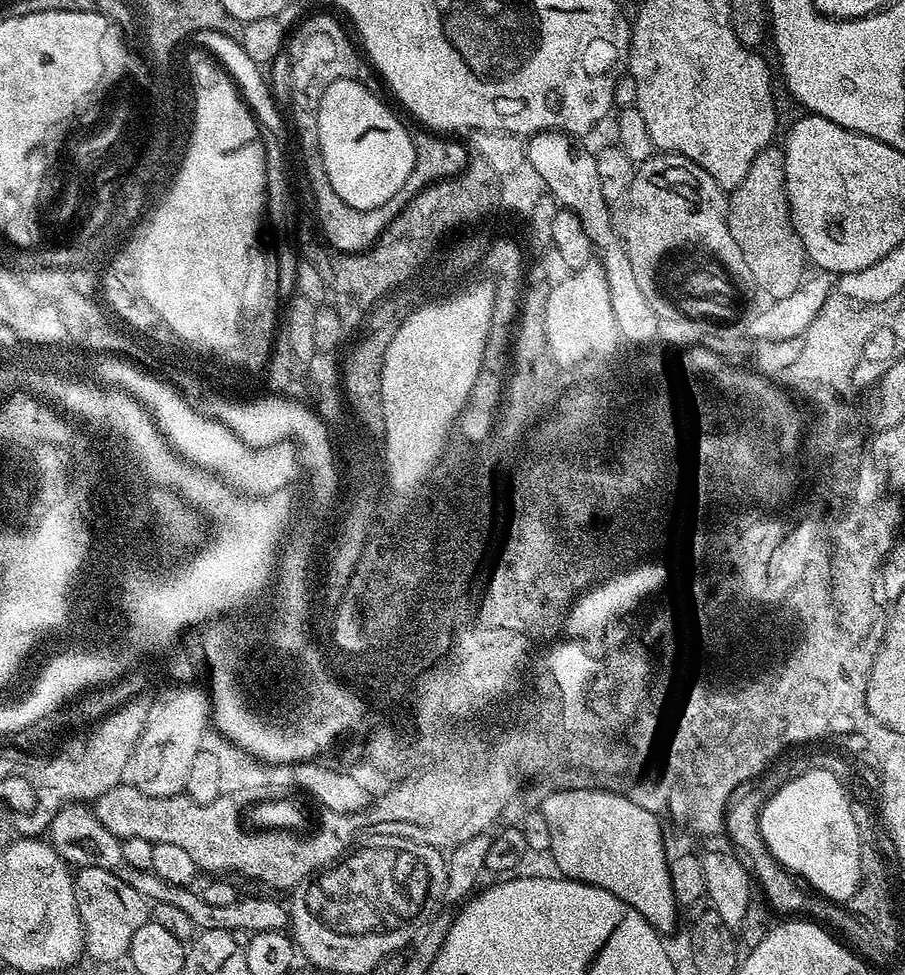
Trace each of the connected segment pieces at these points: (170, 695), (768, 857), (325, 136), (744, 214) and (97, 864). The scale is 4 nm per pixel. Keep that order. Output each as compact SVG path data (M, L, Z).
M188 684L170 687L174 688L166 688L159 694L162 702L148 710L145 726L124 765L121 781L151 797L172 797L185 791L212 720L212 702L203 687Z
M769 774L761 775L747 791L737 795L735 799L729 803L728 811L724 818L724 828L726 829L726 833L728 832L729 838L732 839L733 846L731 845L731 847L750 865L751 875L754 877L759 891L761 888L761 890L764 891L765 898L768 899L764 899L767 907L776 914L777 912L800 914L803 913L800 911L808 904L807 894L809 895L809 893L801 887L797 877L793 876L788 869L783 868L781 864L775 860L772 856L772 851L766 846L764 835L760 829L760 815L764 812L769 798L774 795L778 787L778 780L768 775Z
M359 79L335 80L326 86L318 102L318 138L320 139L320 159L328 166L336 190L344 196L346 206L358 210L370 210L390 202L398 190L410 178L410 170L416 165L417 145L414 136L404 129L404 124L367 88L359 84Z
M769 146L763 148L750 162L746 178L738 187L733 188L736 199L729 199L729 222L731 238L735 248L745 260L747 275L760 287L763 294L774 294L786 298L794 294L805 283L804 264L806 257L804 247L792 224L792 211L788 208L788 191L786 190L786 158L783 147Z
M83 803L68 804L61 809L52 820L51 834L50 843L56 849L56 853L63 858L65 864L75 866L77 869L101 868L102 870L110 870L114 874L118 874L118 878L122 878L124 882L130 882L130 886L134 886L134 890L138 890L138 894L142 894L145 900L156 904L173 904L178 906L180 910L186 911L186 914L190 914L192 923L196 925L197 929L226 930L237 934L243 934L243 932L251 934L253 932L280 932L289 927L289 909L285 905L283 908L279 899L248 894L245 900L244 897L237 898L230 906L210 906L210 902L206 902L199 891L192 892L191 887L171 885L170 882L166 882L166 879L160 878L152 868L138 870L138 866L130 866L130 862L126 862L126 854L122 854L122 841L114 834L110 834L110 830L106 830L106 826L102 826L102 822L96 817L95 811Z

